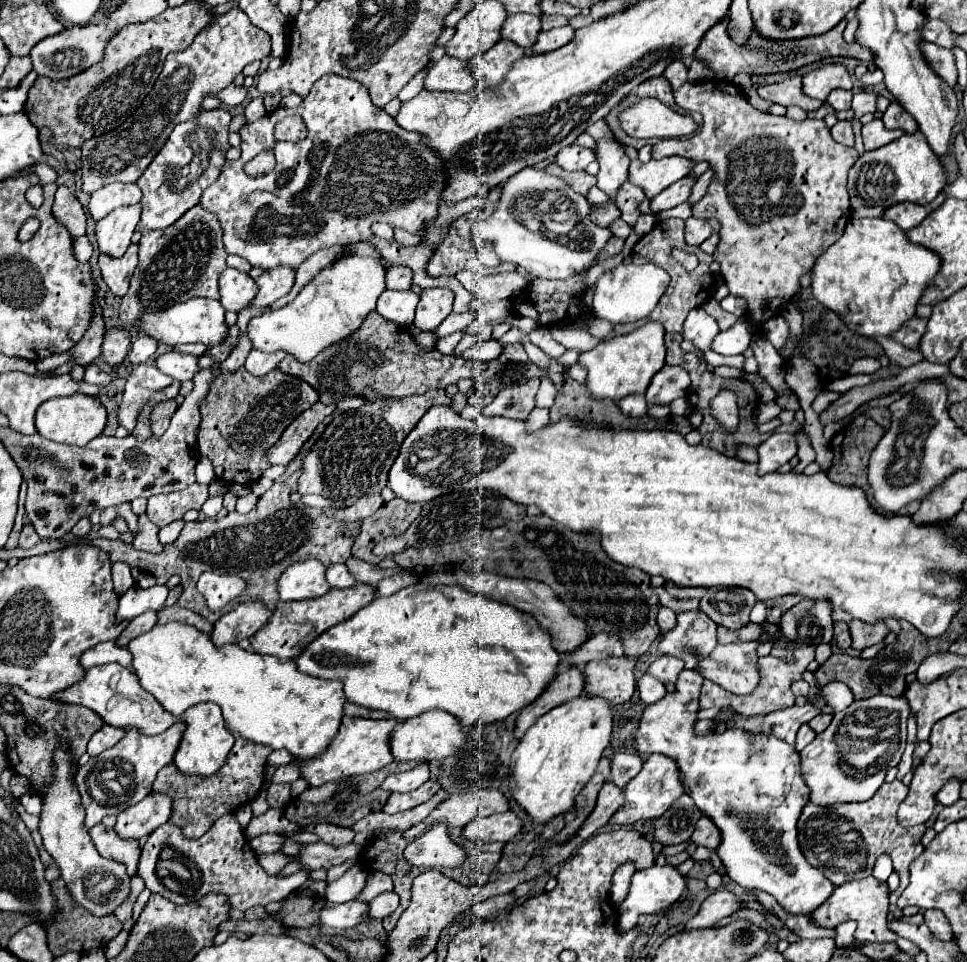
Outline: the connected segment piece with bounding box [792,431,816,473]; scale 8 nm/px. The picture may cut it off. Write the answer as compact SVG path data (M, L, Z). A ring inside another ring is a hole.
M797 433L797 443L799 443L799 464L792 469L794 473L803 473L805 467L809 463L813 463L816 459L816 453L813 451L813 447L809 445L805 433Z

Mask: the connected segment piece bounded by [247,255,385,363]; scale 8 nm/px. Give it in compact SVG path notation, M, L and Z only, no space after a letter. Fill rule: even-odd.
M343 255L323 267L291 303L251 319L247 325L247 337L251 339L253 349L285 351L297 361L309 363L325 351L325 347L331 347L357 331L365 317L375 309L381 291L385 291L385 269L381 257Z

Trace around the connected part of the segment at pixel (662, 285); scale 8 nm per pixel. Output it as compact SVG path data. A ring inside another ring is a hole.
M621 263L613 267L611 271L605 271L593 283L593 305L591 307L599 319L605 319L609 323L635 323L635 321L645 319L655 309L667 285L669 285L667 271L663 271L661 267L653 263L649 265Z

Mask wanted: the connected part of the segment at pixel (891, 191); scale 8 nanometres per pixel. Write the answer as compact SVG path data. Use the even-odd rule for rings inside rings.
M921 131L913 135L903 135L885 147L863 153L849 169L847 175L849 211L851 217L855 219L863 219L863 217L873 219L873 217L883 217L885 209L903 201L927 205L943 191L945 183L947 183L945 167L939 163L939 159L931 151Z

